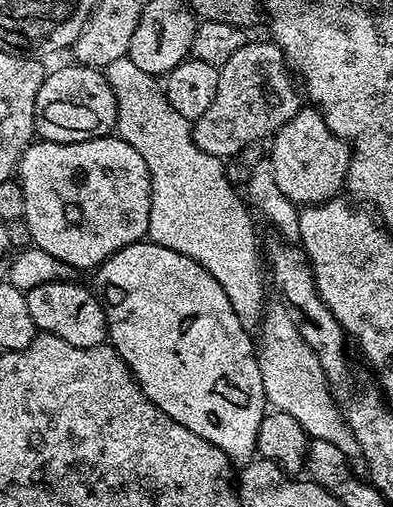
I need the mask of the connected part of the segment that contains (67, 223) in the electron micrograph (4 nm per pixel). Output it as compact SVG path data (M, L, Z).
M118 135L94 137L92 141L74 141L68 145L36 140L21 155L17 177L23 186L23 217L29 223L34 248L53 255L53 259L61 259L61 263L71 265L77 271L94 270L118 249L147 237L151 206L149 167L145 167L145 159Z

